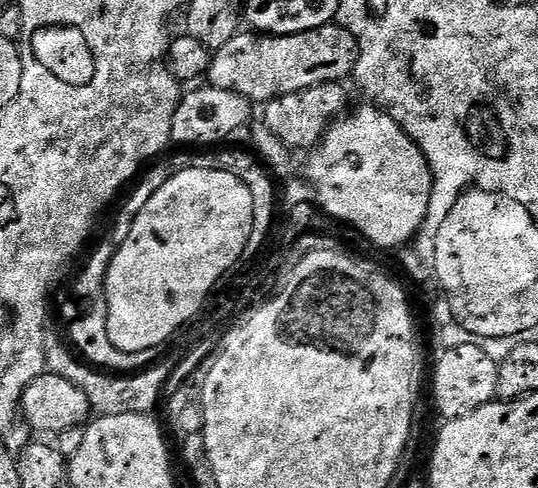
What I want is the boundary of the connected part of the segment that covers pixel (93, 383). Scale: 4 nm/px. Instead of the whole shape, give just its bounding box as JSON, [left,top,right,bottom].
[45,335,173,416]

